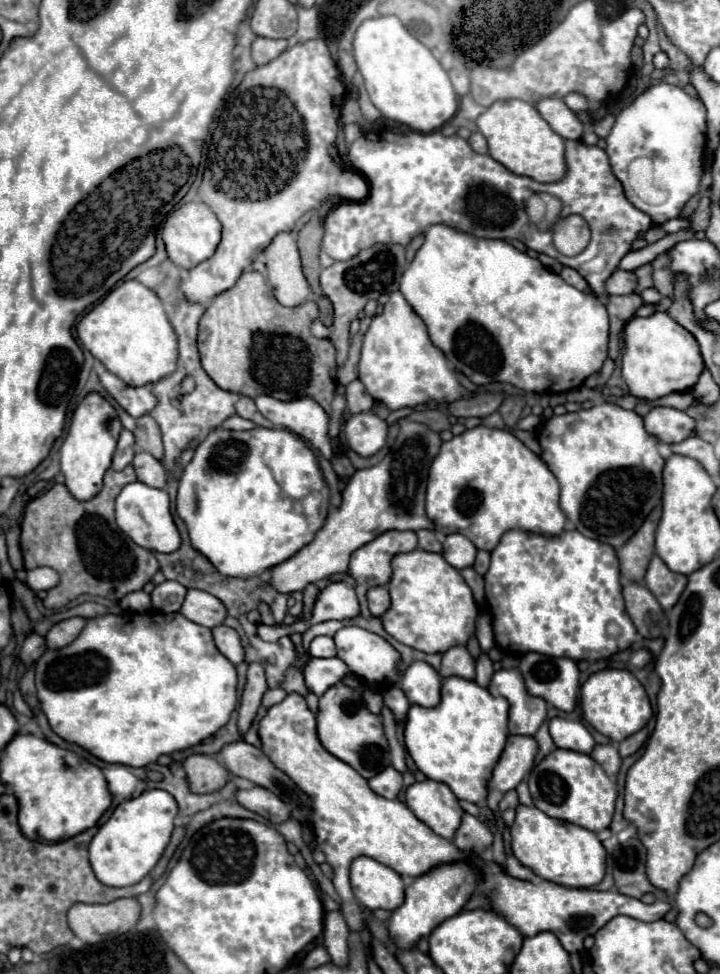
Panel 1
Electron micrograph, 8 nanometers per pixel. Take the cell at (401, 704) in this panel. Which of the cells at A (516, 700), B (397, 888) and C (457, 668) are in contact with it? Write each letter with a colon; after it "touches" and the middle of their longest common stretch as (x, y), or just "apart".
A: apart
B: apart
C: apart

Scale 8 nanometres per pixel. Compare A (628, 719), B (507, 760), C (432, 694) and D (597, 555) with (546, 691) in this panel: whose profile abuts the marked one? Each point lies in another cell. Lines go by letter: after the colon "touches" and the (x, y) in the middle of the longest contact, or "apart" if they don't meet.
A: touches (578, 694)
B: apart
C: apart
D: touches (551, 656)

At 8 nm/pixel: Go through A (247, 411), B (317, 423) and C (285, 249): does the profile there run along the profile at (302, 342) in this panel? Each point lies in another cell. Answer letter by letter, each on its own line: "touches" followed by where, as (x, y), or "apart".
A: touches (247, 396)
B: touches (295, 399)
C: touches (283, 304)

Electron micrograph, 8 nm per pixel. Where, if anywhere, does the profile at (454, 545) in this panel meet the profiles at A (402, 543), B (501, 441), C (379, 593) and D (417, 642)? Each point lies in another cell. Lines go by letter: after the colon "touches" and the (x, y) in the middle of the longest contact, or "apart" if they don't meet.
A: apart
B: touches (464, 536)
C: apart
D: touches (449, 562)

